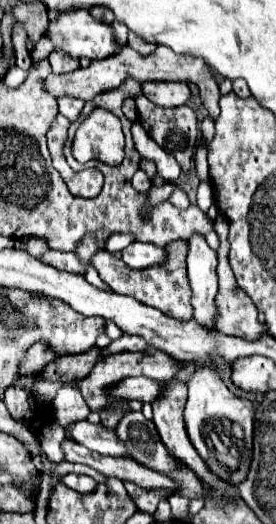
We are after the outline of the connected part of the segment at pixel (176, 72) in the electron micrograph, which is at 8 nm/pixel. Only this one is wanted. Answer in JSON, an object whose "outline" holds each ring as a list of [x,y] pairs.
{"outline":[[[124,45],[116,55],[110,55],[108,59],[92,61],[92,65],[88,69],[78,69],[78,71],[66,73],[66,75],[52,73],[48,79],[44,79],[44,89],[56,99],[68,95],[68,97],[78,97],[78,99],[90,101],[108,89],[116,89],[128,75],[136,77],[142,83],[144,81],[190,81],[190,83],[196,83],[200,89],[202,101],[210,111],[210,117],[216,119],[220,113],[220,109],[218,109],[220,91],[218,91],[218,83],[210,71],[210,67],[202,59],[196,59],[192,55],[176,55],[172,49],[168,49],[164,45],[158,45],[158,49],[146,57],[142,57],[138,51]]]}

